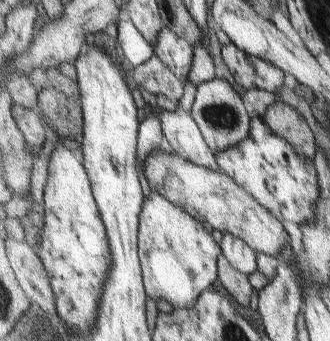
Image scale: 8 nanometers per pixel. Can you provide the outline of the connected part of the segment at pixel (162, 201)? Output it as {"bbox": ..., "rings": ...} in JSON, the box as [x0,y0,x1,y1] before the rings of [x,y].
{"bbox":[140,188,223,309],"rings":[[[151,188],[150,199],[142,213],[140,226],[140,257],[148,296],[167,301],[174,309],[194,308],[202,293],[217,281],[219,256],[223,253],[211,233],[198,218],[179,209],[165,196]]]}

